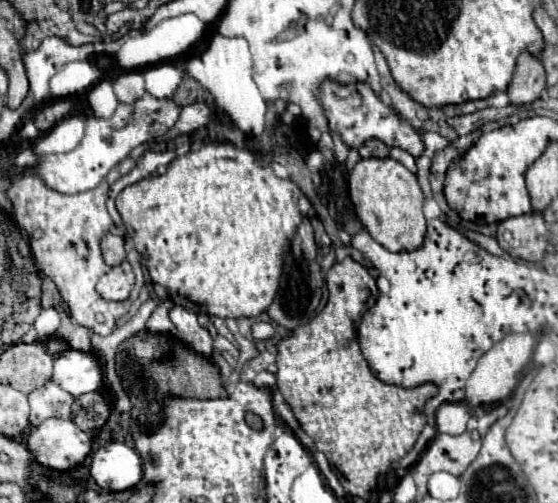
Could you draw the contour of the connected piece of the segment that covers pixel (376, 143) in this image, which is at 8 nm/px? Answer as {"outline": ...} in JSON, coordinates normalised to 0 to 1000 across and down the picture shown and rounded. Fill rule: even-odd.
{"outline":[[[661,276],[654,280],[647,292],[643,292],[643,308],[654,316],[654,312],[694,312],[697,308],[697,292],[679,280],[679,276]]]}

